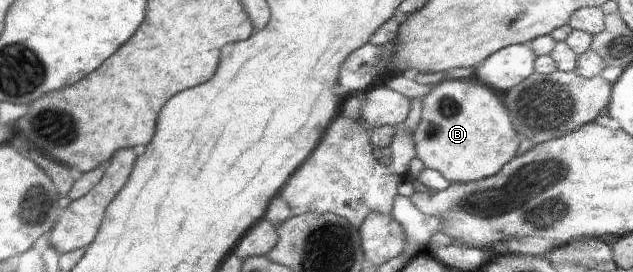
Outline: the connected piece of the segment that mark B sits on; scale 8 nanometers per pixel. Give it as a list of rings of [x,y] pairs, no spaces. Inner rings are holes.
[[[446,79],[434,85],[421,99],[421,119],[412,137],[416,156],[425,168],[439,171],[449,182],[475,182],[494,176],[510,159],[516,157],[520,135],[516,133],[508,111],[494,90],[473,79]]]

